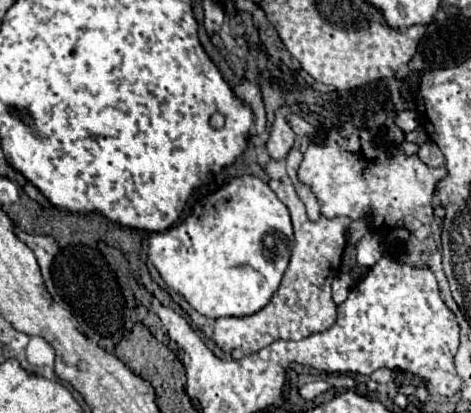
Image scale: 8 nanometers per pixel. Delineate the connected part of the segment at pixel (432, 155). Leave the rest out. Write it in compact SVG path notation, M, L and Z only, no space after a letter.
M426 141L426 143L420 147L418 157L420 157L424 163L428 163L430 167L438 167L438 165L444 163L444 155L442 155L442 151L438 149L438 145L436 145L434 141Z

